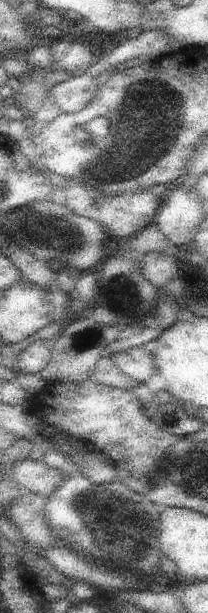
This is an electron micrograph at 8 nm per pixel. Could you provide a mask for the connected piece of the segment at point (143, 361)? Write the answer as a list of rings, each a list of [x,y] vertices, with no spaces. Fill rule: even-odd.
[[[144,347],[127,348],[125,351],[116,353],[111,359],[126,376],[138,382],[147,383],[157,372],[152,353]]]

